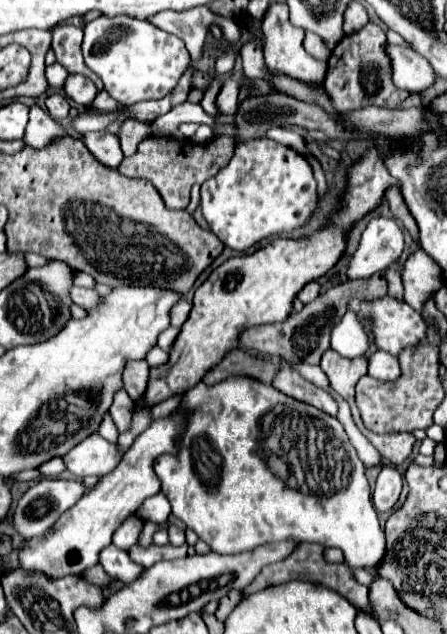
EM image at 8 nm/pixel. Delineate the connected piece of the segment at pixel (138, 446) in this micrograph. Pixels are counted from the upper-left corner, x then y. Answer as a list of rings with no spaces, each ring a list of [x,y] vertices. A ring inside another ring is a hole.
[[[173,412],[167,418],[155,420],[143,434],[139,434],[111,474],[105,474],[91,490],[87,490],[85,496],[67,510],[49,532],[25,542],[19,552],[21,570],[47,574],[47,578],[63,578],[67,574],[83,574],[83,570],[99,564],[99,552],[111,544],[111,536],[117,526],[133,514],[145,498],[159,492],[161,482],[153,472],[153,460],[165,452],[175,454],[175,438],[181,428],[183,418]]]

